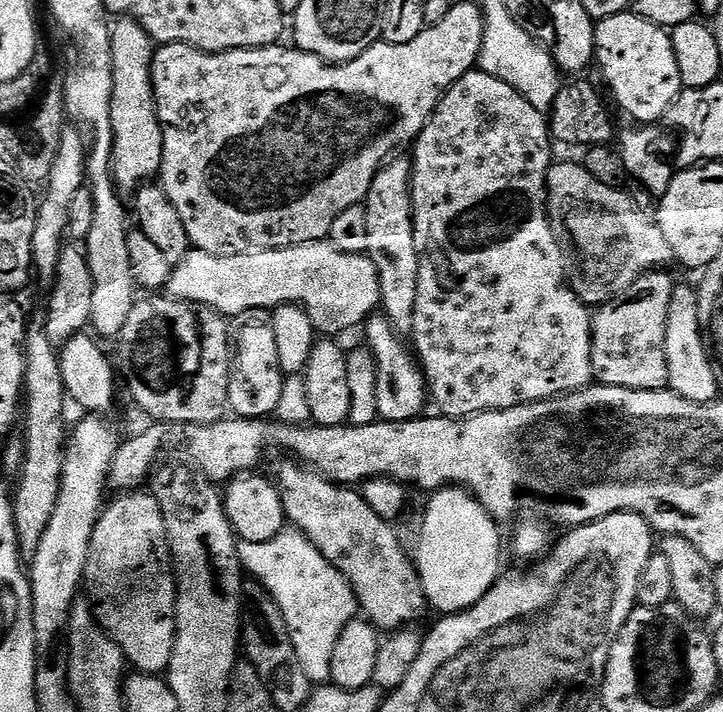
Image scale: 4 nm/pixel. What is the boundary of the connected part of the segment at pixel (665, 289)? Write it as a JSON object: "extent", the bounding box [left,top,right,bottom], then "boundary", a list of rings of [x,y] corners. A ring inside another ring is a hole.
{"extent":[592,270,674,392],"boundary":[[[664,270],[644,273],[630,290],[592,312],[592,374],[600,384],[647,392],[663,392],[668,388],[666,314],[670,314],[674,280],[666,273]]]}

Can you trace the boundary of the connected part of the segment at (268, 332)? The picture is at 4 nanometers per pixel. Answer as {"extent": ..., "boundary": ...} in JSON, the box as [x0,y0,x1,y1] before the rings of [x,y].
{"extent":[228,308,286,420],"boundary":[[[266,308],[246,310],[230,320],[232,366],[228,370],[228,407],[246,420],[268,418],[275,413],[286,379],[278,362],[278,345],[274,339],[272,312]]]}

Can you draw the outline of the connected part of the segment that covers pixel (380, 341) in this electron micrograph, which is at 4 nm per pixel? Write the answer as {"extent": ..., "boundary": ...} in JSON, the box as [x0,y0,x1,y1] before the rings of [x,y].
{"extent":[362,314,430,422],"boundary":[[[373,314],[364,321],[362,333],[366,339],[367,348],[374,354],[378,366],[378,417],[384,422],[403,422],[415,420],[421,415],[424,400],[429,399],[430,393],[426,387],[424,369],[413,349],[408,348],[403,339],[392,328],[392,323],[383,314]]]}

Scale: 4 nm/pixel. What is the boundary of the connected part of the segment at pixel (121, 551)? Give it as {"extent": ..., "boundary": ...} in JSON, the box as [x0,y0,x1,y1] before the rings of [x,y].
{"extent":[83,490,176,674],"boundary":[[[128,490],[116,501],[109,503],[107,507],[101,511],[100,521],[94,526],[94,534],[90,538],[90,550],[86,558],[86,570],[84,571],[83,587],[86,589],[87,603],[90,605],[93,616],[96,617],[97,624],[107,632],[109,638],[120,647],[124,653],[125,661],[129,665],[132,664],[137,673],[140,674],[164,674],[167,673],[168,663],[174,654],[174,642],[176,641],[176,578],[172,566],[172,554],[168,550],[168,535],[166,534],[166,526],[162,518],[162,510],[158,506],[156,497],[148,490]]]}

